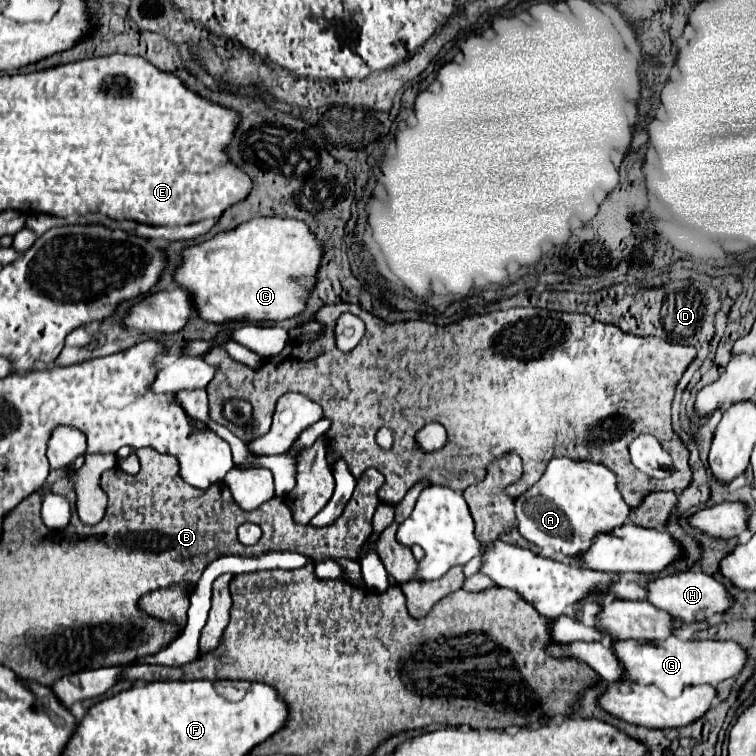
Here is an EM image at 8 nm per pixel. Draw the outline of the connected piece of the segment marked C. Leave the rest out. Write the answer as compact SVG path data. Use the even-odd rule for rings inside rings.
M252 218L232 230L226 230L226 232L218 232L216 236L212 236L210 240L202 242L202 244L196 244L196 246L188 246L182 250L182 264L176 268L174 272L174 282L184 288L188 294L190 294L190 300L192 300L192 306L194 306L194 314L200 318L200 320L206 320L206 322L218 322L218 324L226 324L226 322L276 322L276 320L286 320L286 318L292 318L296 314L300 314L304 310L304 302L306 302L306 296L310 294L312 286L314 286L314 274L318 270L318 264L320 264L320 256L322 256L322 248L320 248L320 242L314 240L314 234L310 232L310 228L306 228L306 224L298 222L298 220L290 220L290 218Z

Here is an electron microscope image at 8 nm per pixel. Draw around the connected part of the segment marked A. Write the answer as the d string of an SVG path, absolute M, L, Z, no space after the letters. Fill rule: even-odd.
M552 458L542 478L516 498L518 532L540 548L554 546L566 558L584 552L594 534L626 524L628 510L630 506L626 506L616 488L614 472L596 462L576 462L570 458Z

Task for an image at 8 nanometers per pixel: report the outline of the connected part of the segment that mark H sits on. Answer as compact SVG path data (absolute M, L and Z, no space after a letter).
M694 570L674 572L668 576L658 576L654 580L648 580L646 600L658 606L660 610L668 612L672 618L680 618L682 622L700 622L702 618L722 614L732 606L732 600L720 582L716 582L712 576L704 572L694 572Z

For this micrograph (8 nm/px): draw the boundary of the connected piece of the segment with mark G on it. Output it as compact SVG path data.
M674 636L662 642L636 642L636 640L614 640L612 644L616 660L624 668L624 680L636 684L656 684L666 696L680 696L684 686L692 684L718 684L726 678L736 678L746 662L746 652L736 642L716 640L678 640Z

